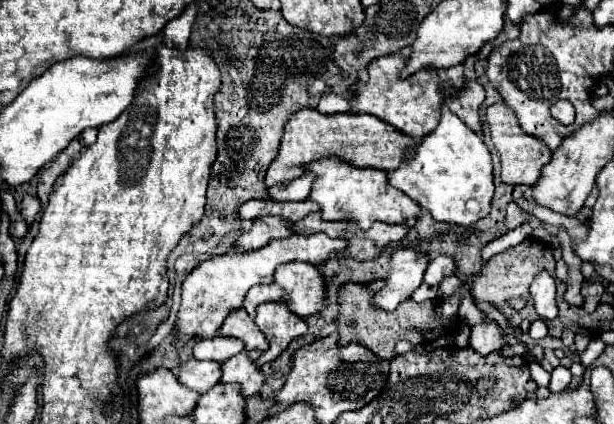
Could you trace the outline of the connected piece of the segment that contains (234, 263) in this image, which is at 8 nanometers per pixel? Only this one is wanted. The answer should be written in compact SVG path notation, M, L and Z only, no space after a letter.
M279 216L255 218L251 228L235 240L233 248L229 250L231 254L213 256L213 258L201 262L185 278L183 292L181 292L181 306L175 314L175 332L177 332L175 344L183 346L185 342L195 340L195 338L213 338L217 334L217 330L221 328L223 320L227 318L227 314L243 304L243 298L251 286L273 282L273 272L279 264L301 260L301 262L309 262L309 264L317 266L317 264L329 260L335 250L341 250L345 246L347 246L345 240L329 238L323 232L311 234L311 236L291 234L291 230L287 228L287 220L283 220Z

